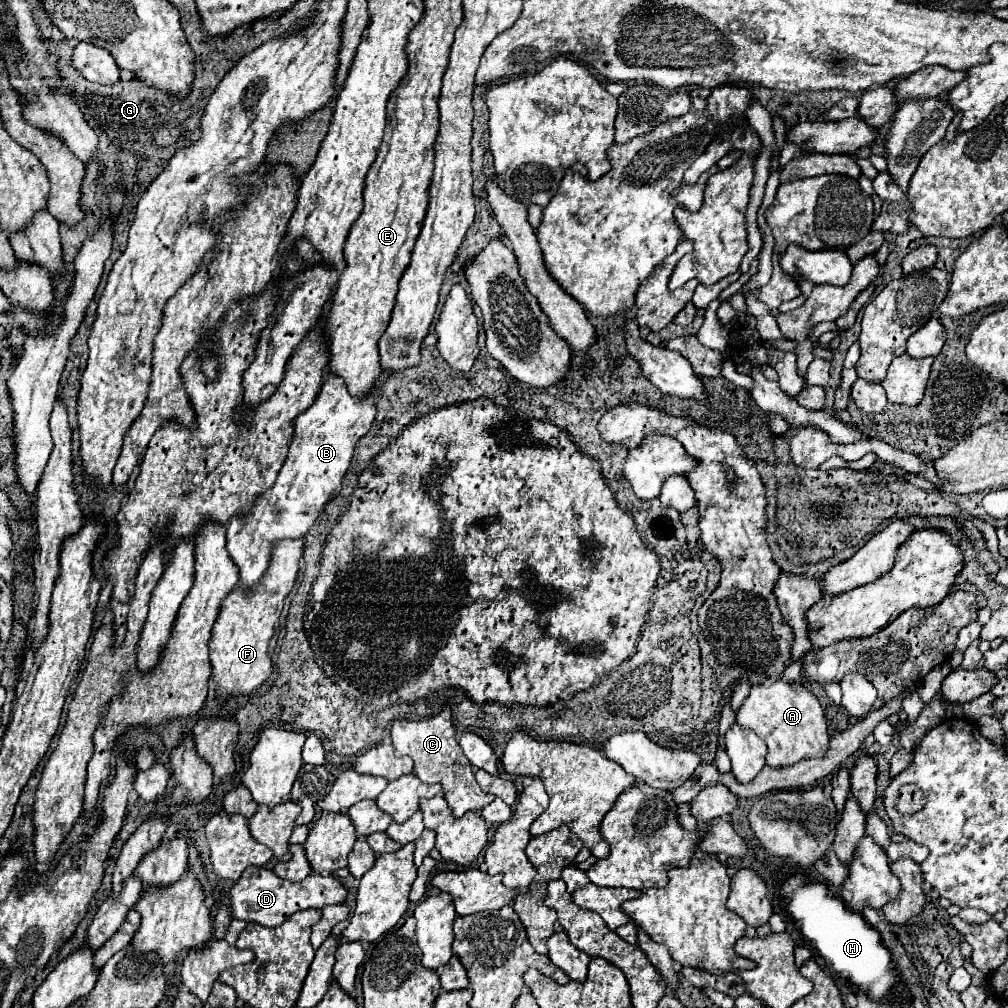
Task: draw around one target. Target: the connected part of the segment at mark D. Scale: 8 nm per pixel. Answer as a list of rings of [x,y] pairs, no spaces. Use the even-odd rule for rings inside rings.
[[[248,867],[248,871],[244,871],[244,875],[236,881],[236,885],[230,891],[230,909],[234,919],[256,921],[264,927],[276,927],[296,911],[322,909],[324,905],[344,903],[346,895],[348,891],[344,889],[344,885],[332,875],[320,875],[312,871],[306,879],[292,883],[292,881],[278,879],[276,875],[272,875],[270,869]]]

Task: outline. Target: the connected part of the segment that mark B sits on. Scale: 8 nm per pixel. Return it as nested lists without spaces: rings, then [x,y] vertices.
[[[330,373],[312,407],[292,421],[294,439],[274,487],[256,497],[248,515],[234,517],[226,525],[226,549],[240,569],[240,583],[244,587],[254,587],[268,569],[274,541],[304,537],[324,505],[340,491],[340,481],[350,467],[354,445],[370,431],[376,417],[376,401],[380,399],[382,383],[384,373],[376,377],[368,395],[354,397],[348,393],[344,379]]]

